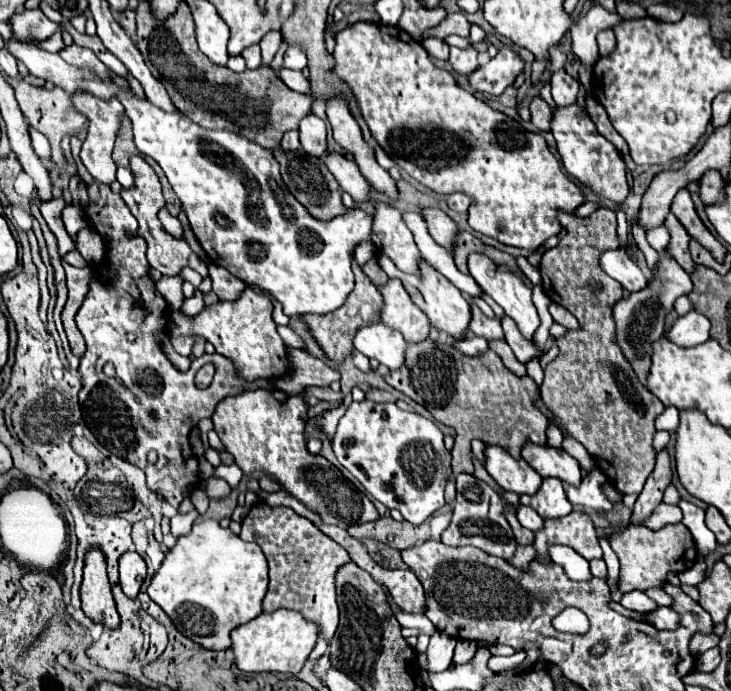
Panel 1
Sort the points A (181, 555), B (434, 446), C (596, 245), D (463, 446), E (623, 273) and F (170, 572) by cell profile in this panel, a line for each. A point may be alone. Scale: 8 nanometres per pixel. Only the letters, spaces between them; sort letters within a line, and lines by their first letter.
A F
B
C
D
E

